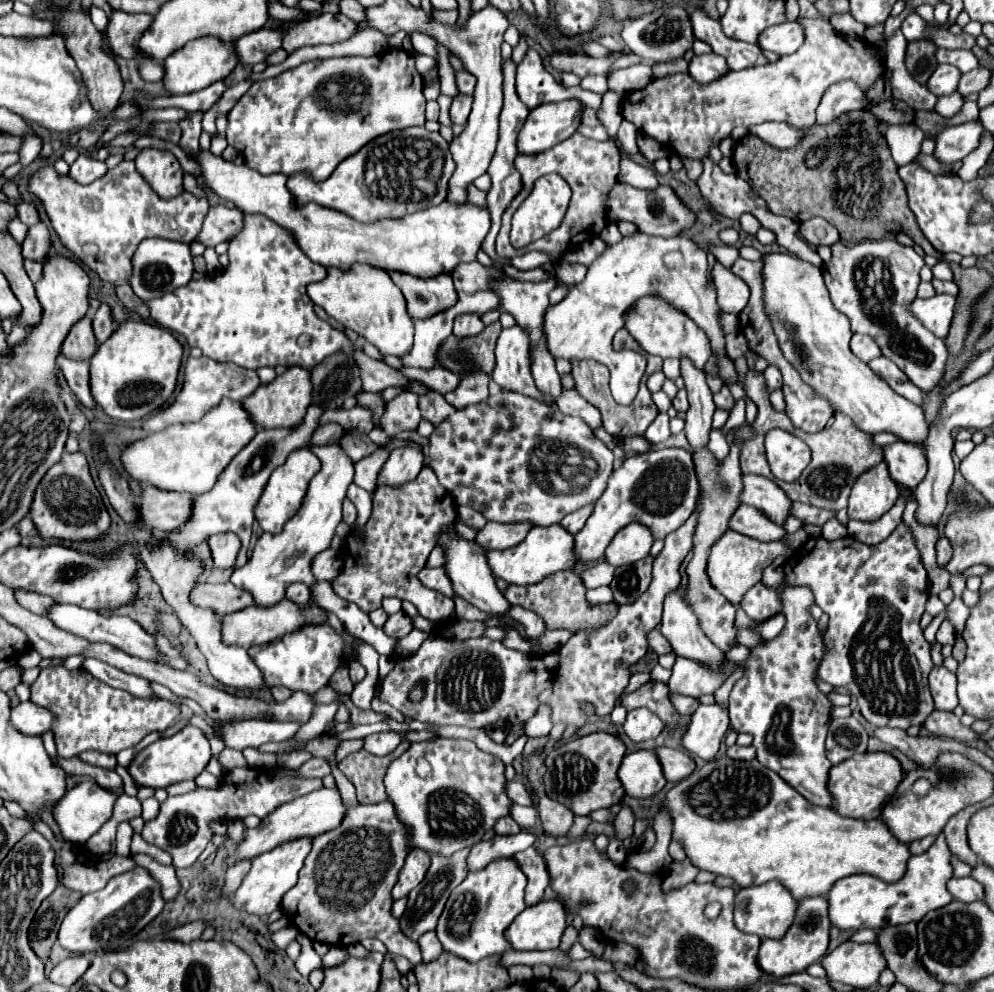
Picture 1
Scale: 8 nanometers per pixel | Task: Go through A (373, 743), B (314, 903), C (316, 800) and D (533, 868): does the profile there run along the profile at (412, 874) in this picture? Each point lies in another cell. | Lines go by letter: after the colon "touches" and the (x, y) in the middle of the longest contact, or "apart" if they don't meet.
A: apart
B: touches (398, 875)
C: apart
D: apart

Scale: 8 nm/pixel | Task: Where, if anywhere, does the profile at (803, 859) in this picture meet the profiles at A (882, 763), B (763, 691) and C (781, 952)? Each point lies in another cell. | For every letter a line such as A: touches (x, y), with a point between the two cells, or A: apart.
A: touches (855, 818)
B: touches (793, 786)
C: touches (811, 896)

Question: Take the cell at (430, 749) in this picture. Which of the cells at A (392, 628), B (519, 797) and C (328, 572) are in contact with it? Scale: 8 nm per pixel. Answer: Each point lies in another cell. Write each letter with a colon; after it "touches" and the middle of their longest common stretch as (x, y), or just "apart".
A: apart
B: touches (507, 793)
C: apart

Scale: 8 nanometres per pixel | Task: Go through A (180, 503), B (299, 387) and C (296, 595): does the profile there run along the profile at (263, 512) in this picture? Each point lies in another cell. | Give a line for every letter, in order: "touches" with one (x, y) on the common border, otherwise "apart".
A: apart
B: apart
C: apart

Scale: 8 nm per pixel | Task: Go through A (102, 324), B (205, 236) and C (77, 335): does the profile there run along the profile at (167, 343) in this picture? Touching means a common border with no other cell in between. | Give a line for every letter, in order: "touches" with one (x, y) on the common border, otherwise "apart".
A: touches (109, 336)
B: apart
C: touches (93, 352)

